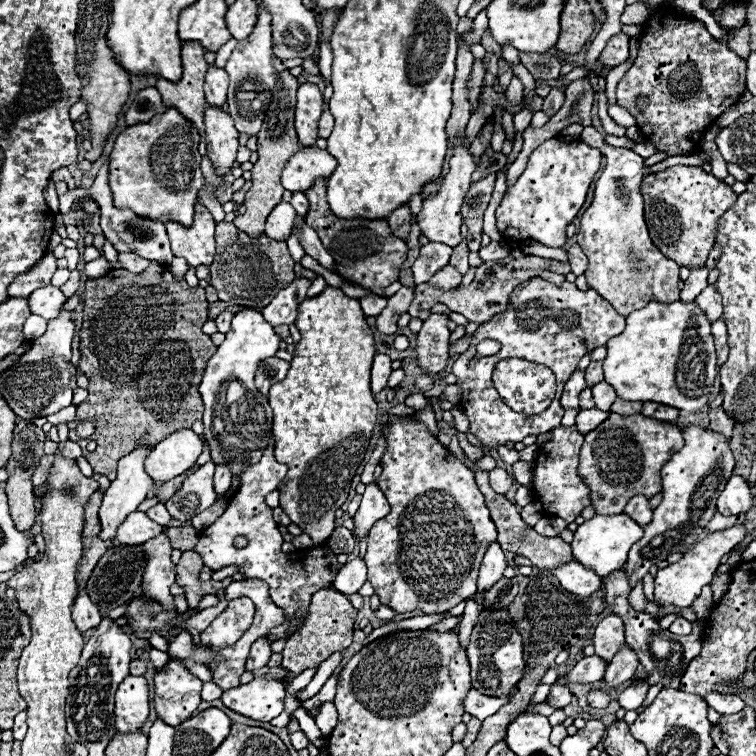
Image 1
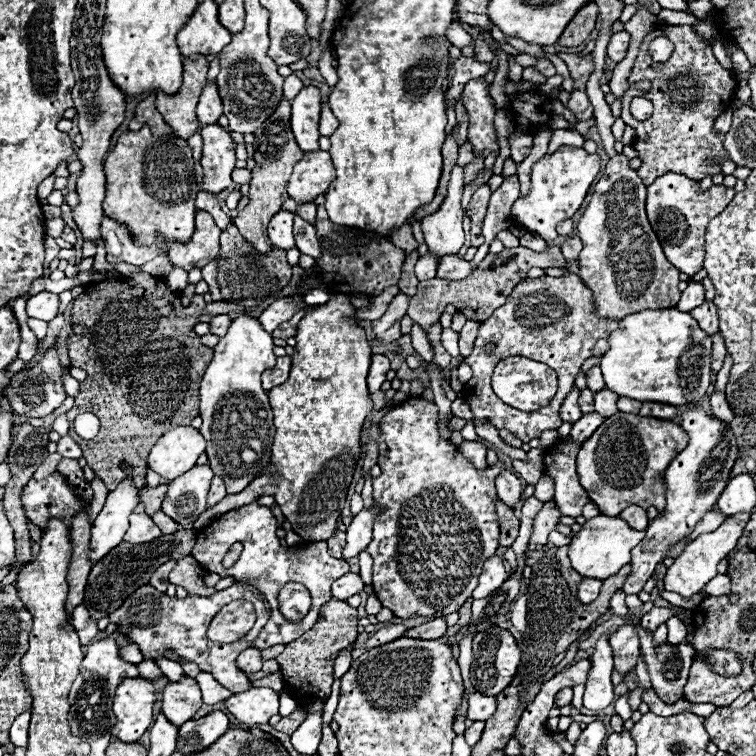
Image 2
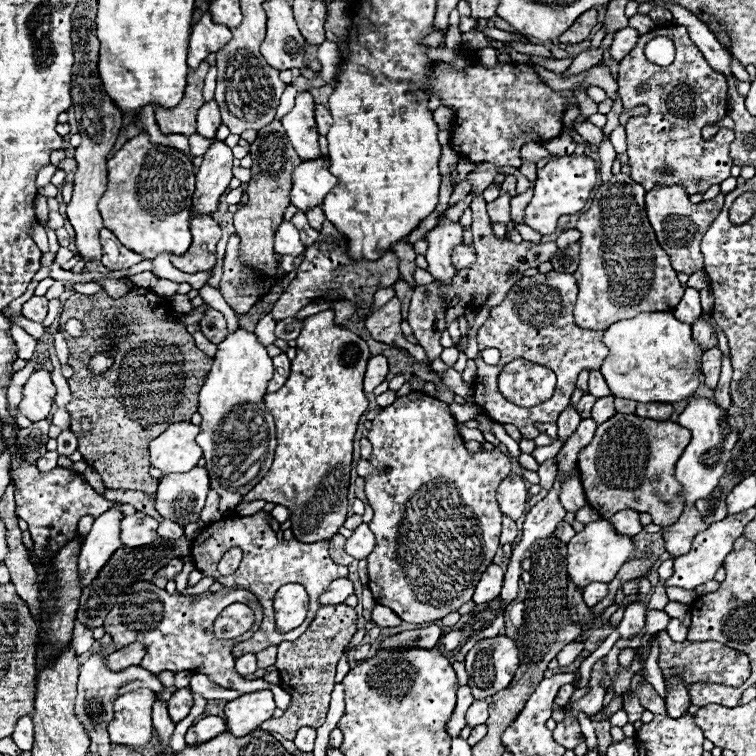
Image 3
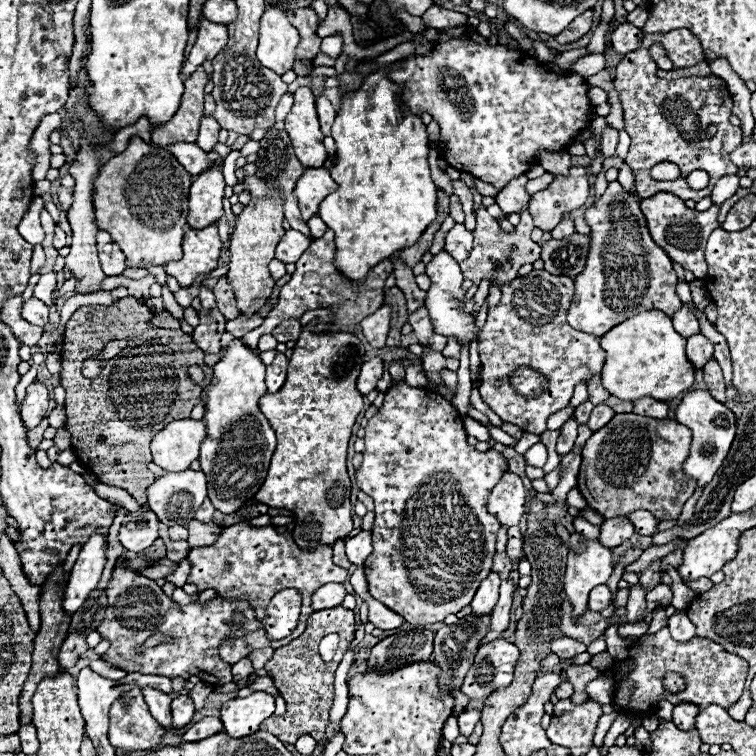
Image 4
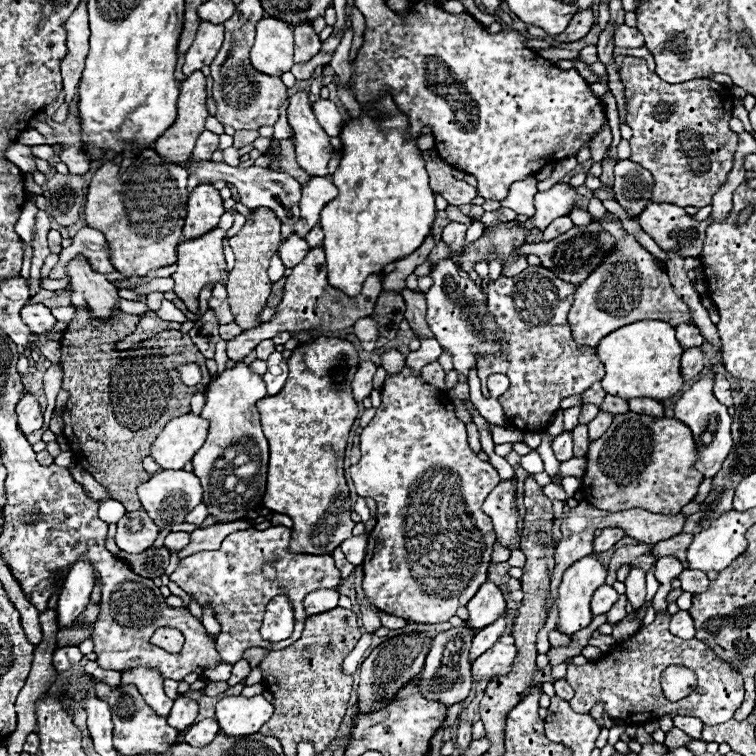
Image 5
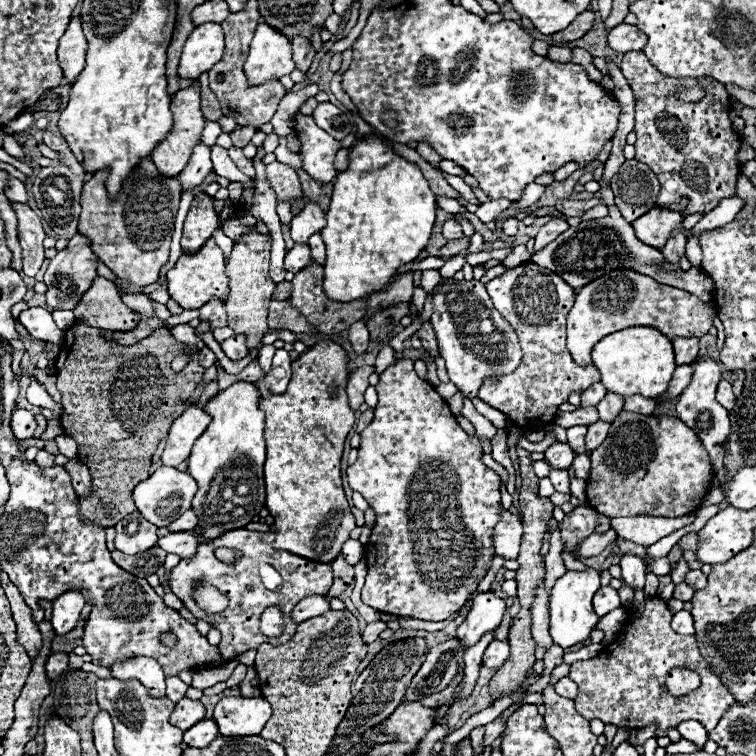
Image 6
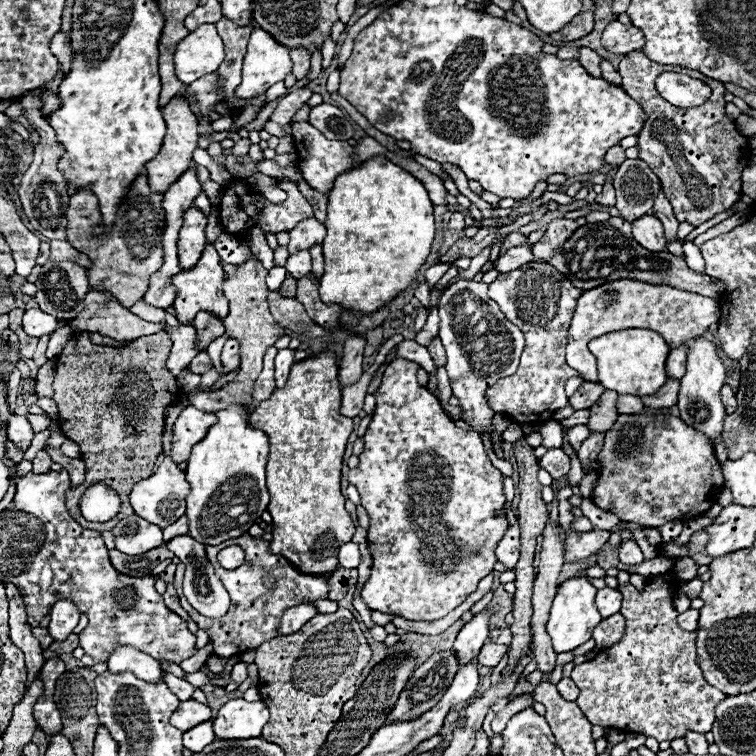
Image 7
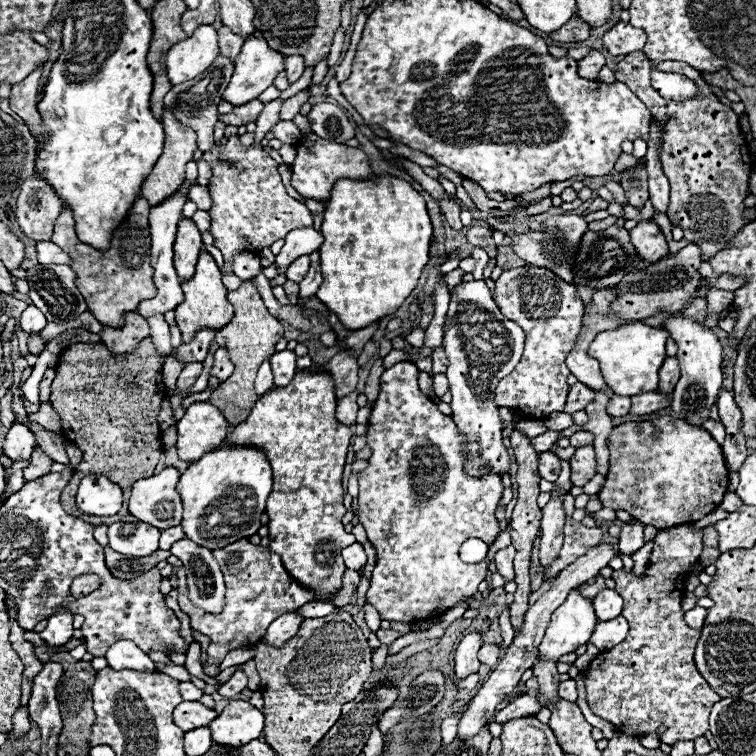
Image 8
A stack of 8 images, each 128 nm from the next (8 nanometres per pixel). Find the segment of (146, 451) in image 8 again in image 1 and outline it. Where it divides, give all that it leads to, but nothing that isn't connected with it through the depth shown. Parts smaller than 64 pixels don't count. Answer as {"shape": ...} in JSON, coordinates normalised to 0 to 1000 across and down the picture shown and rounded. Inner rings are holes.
{"shape":[[[198,347],[198,352],[188,362],[175,362],[169,357],[146,357],[140,365],[116,370],[114,373],[114,386],[111,386],[108,397],[111,397],[111,429],[108,429],[108,437],[106,437],[106,466],[108,466],[108,474],[106,474],[103,489],[108,489],[116,497],[116,503],[119,503],[119,511],[116,511],[119,524],[116,524],[114,532],[108,532],[103,537],[101,558],[124,558],[127,571],[119,579],[106,579],[106,577],[101,577],[98,563],[93,563],[93,582],[103,585],[108,590],[108,603],[119,611],[124,624],[138,627],[138,630],[143,630],[148,635],[148,632],[153,632],[153,611],[164,601],[172,601],[177,595],[177,590],[188,590],[188,587],[204,590],[214,579],[220,579],[220,577],[225,577],[225,574],[230,574],[230,571],[235,571],[241,566],[254,566],[254,561],[259,556],[267,556],[270,534],[267,534],[262,511],[265,511],[265,503],[267,503],[267,495],[270,495],[272,476],[286,466],[286,458],[280,455],[278,444],[267,439],[267,429],[275,423],[275,399],[272,399],[270,381],[265,381],[265,378],[251,381],[246,376],[246,370],[233,370],[228,365],[228,360],[222,357],[222,352],[217,352],[212,347]],[[116,585],[127,585],[127,595],[122,595],[122,598],[114,595]]]}

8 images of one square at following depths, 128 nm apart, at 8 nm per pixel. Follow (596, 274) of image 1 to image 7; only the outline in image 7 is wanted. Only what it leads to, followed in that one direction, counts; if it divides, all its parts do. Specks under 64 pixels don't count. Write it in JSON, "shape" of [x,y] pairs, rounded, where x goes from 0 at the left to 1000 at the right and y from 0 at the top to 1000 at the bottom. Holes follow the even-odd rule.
{"shape":[[[833,368],[802,373],[796,378],[775,384],[765,394],[765,405],[751,437],[749,479],[759,489],[765,489],[772,503],[791,505],[788,474],[778,463],[780,450],[804,439],[847,431],[870,439],[884,452],[886,460],[894,460],[913,447],[929,444],[939,429],[950,426],[950,421],[952,421],[952,402],[947,394],[931,394],[918,386],[907,386],[886,378],[865,378]]]}

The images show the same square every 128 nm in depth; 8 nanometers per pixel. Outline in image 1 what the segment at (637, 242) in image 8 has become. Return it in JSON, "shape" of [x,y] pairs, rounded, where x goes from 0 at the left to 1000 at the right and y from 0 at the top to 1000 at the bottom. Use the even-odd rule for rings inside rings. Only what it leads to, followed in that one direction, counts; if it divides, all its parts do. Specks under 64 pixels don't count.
{"shape":[[[886,220],[857,230],[849,238],[847,257],[852,262],[852,291],[865,325],[907,354],[934,347],[947,317],[950,291],[976,262],[963,243],[923,220]]]}

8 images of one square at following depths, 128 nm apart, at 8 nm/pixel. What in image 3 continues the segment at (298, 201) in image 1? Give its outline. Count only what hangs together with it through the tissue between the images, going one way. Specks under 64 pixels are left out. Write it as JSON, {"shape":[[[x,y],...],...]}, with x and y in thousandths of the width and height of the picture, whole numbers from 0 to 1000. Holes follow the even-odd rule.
{"shape":[[[418,272],[418,275],[407,278],[405,286],[407,286],[407,296],[410,296],[415,304],[423,304],[423,299],[426,299],[426,294],[429,294],[429,280],[426,280],[426,275]]]}

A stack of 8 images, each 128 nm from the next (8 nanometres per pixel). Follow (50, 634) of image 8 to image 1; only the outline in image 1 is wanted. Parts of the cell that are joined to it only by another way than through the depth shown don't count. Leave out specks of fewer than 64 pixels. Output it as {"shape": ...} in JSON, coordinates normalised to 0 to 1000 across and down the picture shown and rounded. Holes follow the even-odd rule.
{"shape":[[[183,590],[180,595],[175,595],[172,601],[156,608],[156,630],[153,635],[148,635],[146,646],[138,651],[138,664],[132,669],[132,690],[135,690],[132,712],[151,712],[159,690],[164,690],[164,685],[183,672],[183,667],[193,659],[196,648],[201,646],[204,638],[190,624],[190,608],[196,601],[198,601],[198,590]]]}

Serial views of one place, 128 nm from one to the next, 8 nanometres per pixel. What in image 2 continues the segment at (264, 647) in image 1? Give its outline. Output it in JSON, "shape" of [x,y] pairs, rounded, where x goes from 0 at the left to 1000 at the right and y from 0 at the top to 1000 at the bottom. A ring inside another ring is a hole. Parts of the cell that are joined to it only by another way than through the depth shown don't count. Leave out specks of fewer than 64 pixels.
{"shape":[[[328,857],[317,865],[315,870],[315,881],[317,886],[323,886],[325,892],[333,892],[333,889],[341,889],[347,884],[347,860],[341,857]]]}

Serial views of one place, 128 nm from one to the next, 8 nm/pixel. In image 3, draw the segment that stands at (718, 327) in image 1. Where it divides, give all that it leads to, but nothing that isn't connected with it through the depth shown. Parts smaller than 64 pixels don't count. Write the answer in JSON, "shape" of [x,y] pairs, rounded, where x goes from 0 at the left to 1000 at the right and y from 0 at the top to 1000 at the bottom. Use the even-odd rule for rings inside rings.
{"shape":[[[950,458],[942,463],[934,463],[929,471],[929,492],[931,492],[931,508],[939,513],[947,513],[950,497],[952,497],[952,481],[955,481],[955,466]]]}

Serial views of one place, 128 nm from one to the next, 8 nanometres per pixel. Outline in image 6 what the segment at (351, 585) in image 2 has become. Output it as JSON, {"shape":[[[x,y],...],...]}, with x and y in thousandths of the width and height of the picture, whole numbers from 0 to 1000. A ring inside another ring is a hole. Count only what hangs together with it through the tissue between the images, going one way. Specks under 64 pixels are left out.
{"shape":[[[413,786],[402,794],[397,794],[389,807],[386,807],[386,817],[389,823],[402,823],[402,817],[415,817],[418,812],[429,812],[437,807],[437,794],[431,788],[423,786]]]}

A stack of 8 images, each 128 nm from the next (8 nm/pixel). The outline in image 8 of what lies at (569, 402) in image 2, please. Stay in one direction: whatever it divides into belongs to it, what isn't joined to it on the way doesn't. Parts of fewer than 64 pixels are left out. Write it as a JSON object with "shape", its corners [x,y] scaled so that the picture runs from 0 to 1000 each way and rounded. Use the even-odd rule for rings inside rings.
{"shape":[[[717,598],[714,608],[712,608],[712,622],[720,635],[735,638],[735,632],[741,627],[741,606],[733,598]]]}

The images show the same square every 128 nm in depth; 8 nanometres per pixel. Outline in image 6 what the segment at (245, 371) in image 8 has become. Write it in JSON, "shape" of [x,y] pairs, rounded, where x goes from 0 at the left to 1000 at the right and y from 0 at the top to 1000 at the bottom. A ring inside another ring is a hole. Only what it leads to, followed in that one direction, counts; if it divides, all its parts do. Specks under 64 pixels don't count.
{"shape":[[[339,299],[328,302],[325,310],[320,310],[310,320],[310,331],[304,341],[299,344],[299,362],[304,368],[304,389],[299,394],[299,413],[302,413],[302,431],[312,442],[325,442],[328,460],[344,463],[347,444],[354,439],[352,418],[354,418],[354,402],[360,397],[360,386],[365,376],[354,365],[354,347],[357,347],[357,325],[360,312],[344,310]]]}

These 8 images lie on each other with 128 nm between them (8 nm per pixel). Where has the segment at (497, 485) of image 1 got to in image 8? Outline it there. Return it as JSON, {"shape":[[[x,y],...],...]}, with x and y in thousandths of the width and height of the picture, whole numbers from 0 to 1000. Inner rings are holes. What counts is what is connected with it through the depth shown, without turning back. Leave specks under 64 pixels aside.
{"shape":[[[672,722],[672,725],[664,725],[656,730],[653,735],[653,743],[656,743],[656,751],[659,757],[669,765],[669,767],[677,767],[680,765],[680,733],[683,733],[683,725],[680,722]]]}

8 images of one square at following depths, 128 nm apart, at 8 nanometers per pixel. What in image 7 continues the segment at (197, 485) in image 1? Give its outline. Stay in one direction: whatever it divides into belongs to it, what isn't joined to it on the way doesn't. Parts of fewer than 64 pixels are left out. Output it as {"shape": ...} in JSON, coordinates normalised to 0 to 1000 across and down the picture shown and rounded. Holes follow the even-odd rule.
{"shape":[[[218,563],[214,589],[220,608],[214,611],[214,616],[212,616],[198,632],[185,635],[185,638],[175,646],[175,651],[172,651],[172,667],[175,667],[177,677],[180,677],[185,685],[190,685],[190,688],[196,688],[196,690],[201,690],[201,693],[206,693],[206,696],[212,696],[212,698],[220,698],[220,696],[225,696],[228,690],[233,690],[233,685],[243,683],[243,677],[246,677],[246,656],[251,653],[251,638],[246,635],[243,624],[235,622],[235,616],[225,608],[228,569],[229,563]]]}

